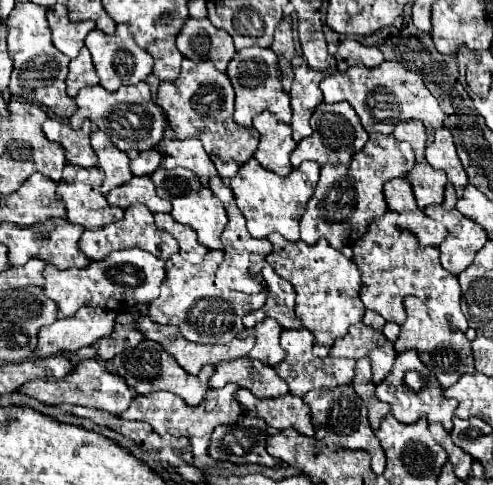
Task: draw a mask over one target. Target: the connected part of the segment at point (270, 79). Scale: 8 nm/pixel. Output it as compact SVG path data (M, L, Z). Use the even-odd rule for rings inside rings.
M243 48L235 54L229 62L227 76L235 88L235 122L241 126L251 126L251 120L261 112L273 112L281 122L291 122L291 108L289 108L289 94L281 86L281 70L277 54L271 48Z

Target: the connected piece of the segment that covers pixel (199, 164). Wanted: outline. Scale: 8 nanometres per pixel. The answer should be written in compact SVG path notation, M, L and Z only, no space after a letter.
M163 138L159 142L159 152L165 152L167 158L163 162L163 168L187 168L193 170L203 186L209 184L211 176L217 176L215 162L205 152L199 138L187 138L187 140L169 140Z

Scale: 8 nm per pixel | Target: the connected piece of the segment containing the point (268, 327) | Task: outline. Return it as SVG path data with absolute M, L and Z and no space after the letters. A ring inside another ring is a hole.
M265 318L259 324L255 324L249 330L249 334L253 334L257 338L257 342L255 342L253 350L247 356L257 358L263 364L277 366L287 356L285 350L281 348L281 342L279 342L281 332L283 332L283 328L273 318Z

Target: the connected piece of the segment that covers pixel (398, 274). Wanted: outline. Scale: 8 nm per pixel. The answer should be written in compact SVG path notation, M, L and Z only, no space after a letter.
M387 210L383 216L367 228L367 232L353 244L353 262L361 270L361 300L367 310L381 314L385 320L395 320L397 324L405 322L403 300L407 296L419 296L433 320L449 322L453 328L465 332L467 318L461 312L461 288L457 276L447 272L439 262L437 248L421 248L415 234L401 230L397 224L399 214Z

